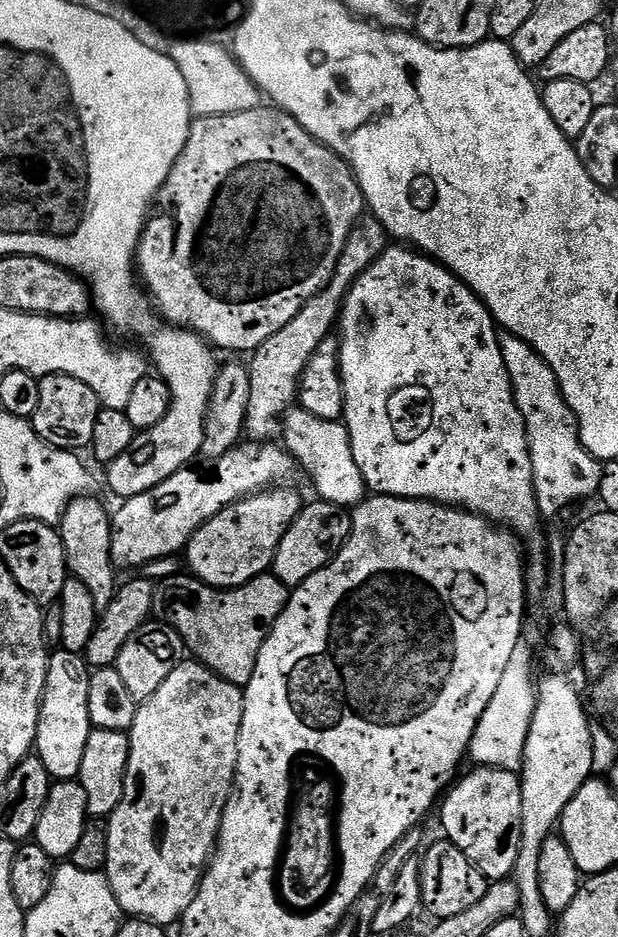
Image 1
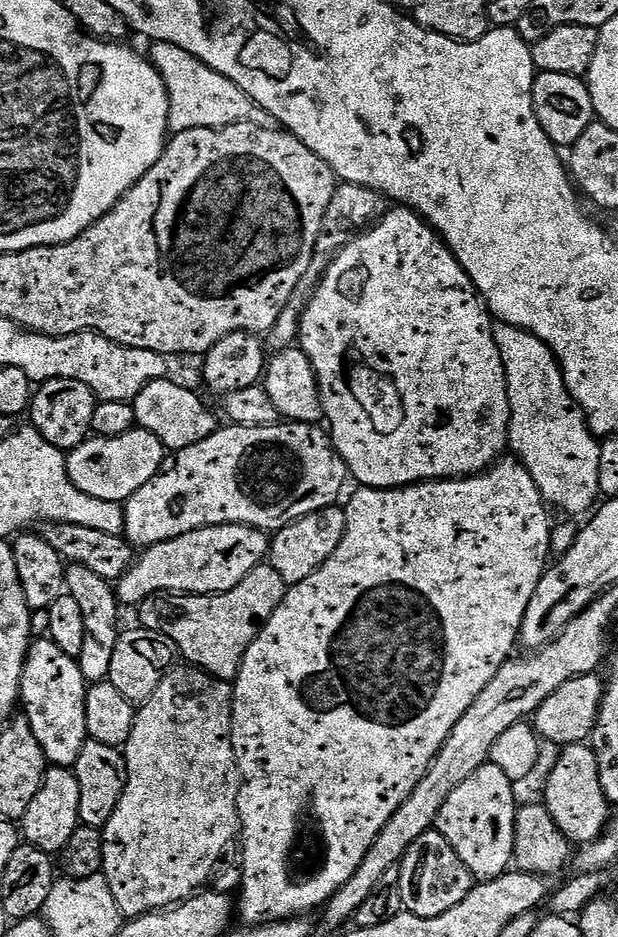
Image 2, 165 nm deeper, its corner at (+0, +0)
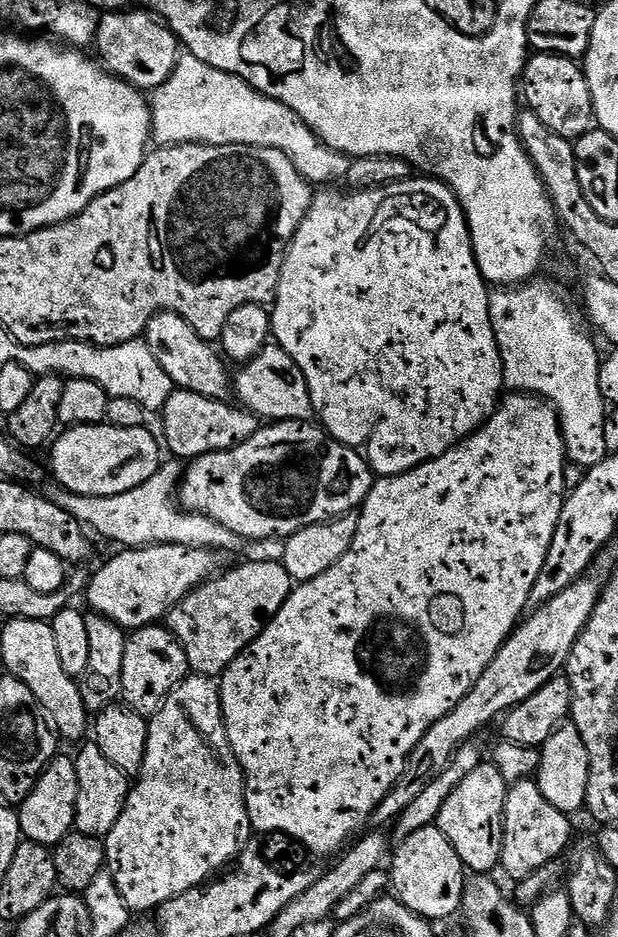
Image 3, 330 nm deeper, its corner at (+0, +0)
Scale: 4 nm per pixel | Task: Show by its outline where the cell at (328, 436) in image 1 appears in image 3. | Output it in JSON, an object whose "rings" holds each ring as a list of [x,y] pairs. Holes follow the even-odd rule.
{"rings":[[[160,312],[150,321],[142,339],[148,345],[150,354],[158,358],[158,366],[162,366],[162,370],[170,374],[177,389],[202,394],[211,400],[229,399],[234,388],[234,380],[230,372],[228,376],[229,365],[225,357],[209,341],[203,340],[194,330],[194,326],[190,326],[190,322],[186,322],[173,312]]]}

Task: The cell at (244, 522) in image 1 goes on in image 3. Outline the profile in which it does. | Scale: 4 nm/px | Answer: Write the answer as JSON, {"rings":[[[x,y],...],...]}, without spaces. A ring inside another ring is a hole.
{"rings":[[[150,544],[143,548],[117,552],[120,553],[113,560],[106,561],[104,568],[90,576],[86,584],[86,597],[88,596],[88,604],[92,607],[89,609],[95,615],[104,616],[125,630],[147,628],[163,621],[175,604],[187,598],[205,580],[213,579],[225,567],[226,559],[225,553],[215,548],[191,548],[181,544]]]}

